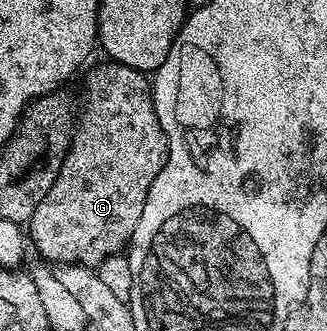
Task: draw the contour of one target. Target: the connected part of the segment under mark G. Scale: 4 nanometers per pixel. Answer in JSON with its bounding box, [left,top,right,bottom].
[28,60,168,267]

